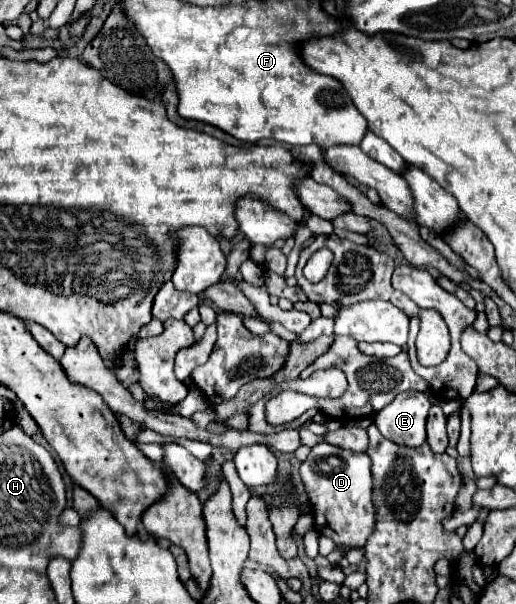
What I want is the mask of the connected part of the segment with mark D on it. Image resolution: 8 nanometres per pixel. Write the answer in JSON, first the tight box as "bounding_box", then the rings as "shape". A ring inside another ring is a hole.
{"bounding_box":[299,442,375,565],"shape":[[[321,442],[311,448],[307,460],[299,468],[299,476],[313,507],[316,529],[329,536],[337,546],[327,560],[338,565],[345,557],[341,548],[363,547],[373,534],[375,508],[371,502],[371,460],[363,452],[351,452]]]}

